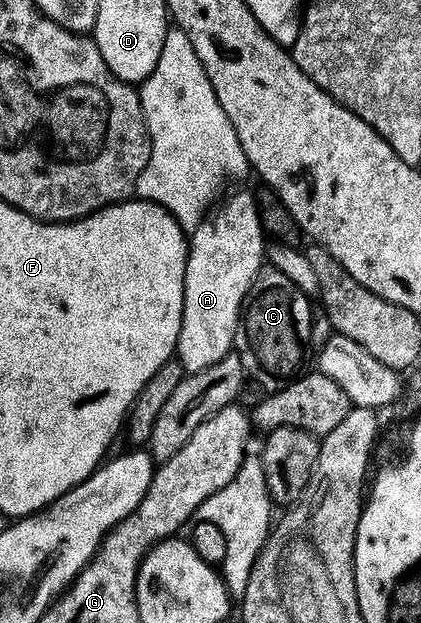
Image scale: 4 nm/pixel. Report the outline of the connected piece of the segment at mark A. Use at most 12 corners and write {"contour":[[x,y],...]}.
{"contour":[[252,192],[189,235],[177,348],[187,373],[233,351],[265,263]]}

